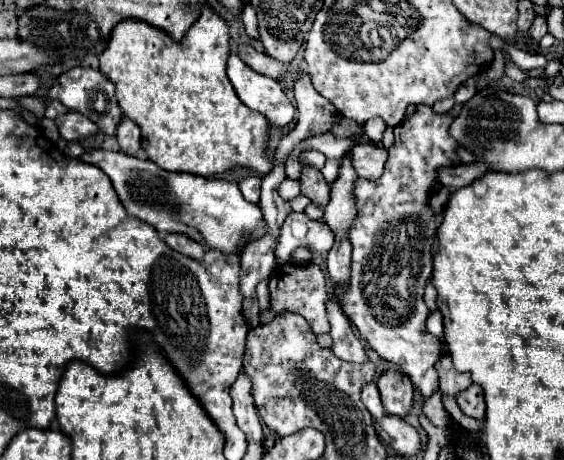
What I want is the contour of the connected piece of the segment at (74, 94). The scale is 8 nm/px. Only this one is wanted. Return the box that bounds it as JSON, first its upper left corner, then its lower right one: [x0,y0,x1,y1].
[17,67,123,137]

